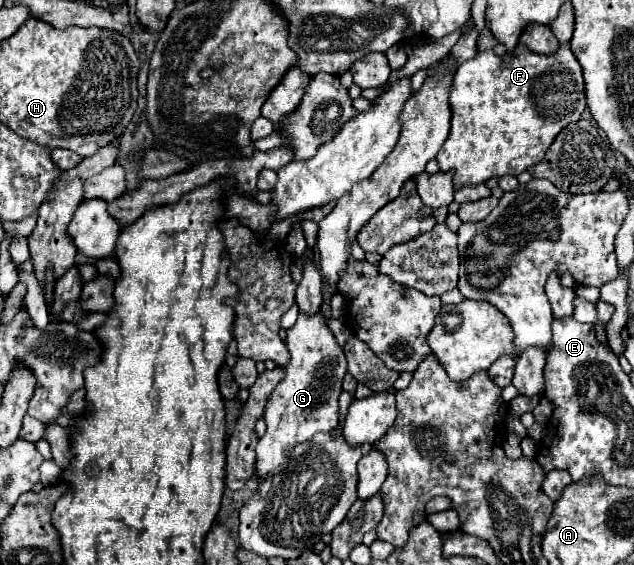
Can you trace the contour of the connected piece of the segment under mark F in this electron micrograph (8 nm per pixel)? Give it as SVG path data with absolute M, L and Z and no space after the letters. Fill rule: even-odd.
M561 44L555 56L541 56L525 46L517 46L505 56L493 52L479 52L475 58L463 62L455 74L449 92L449 108L453 114L453 124L447 142L437 154L439 170L453 170L455 186L475 186L489 178L501 178L505 174L519 176L535 162L543 160L545 150L555 140L555 136L569 124L581 118L585 110L585 86L581 76L581 66L571 54L569 44Z

